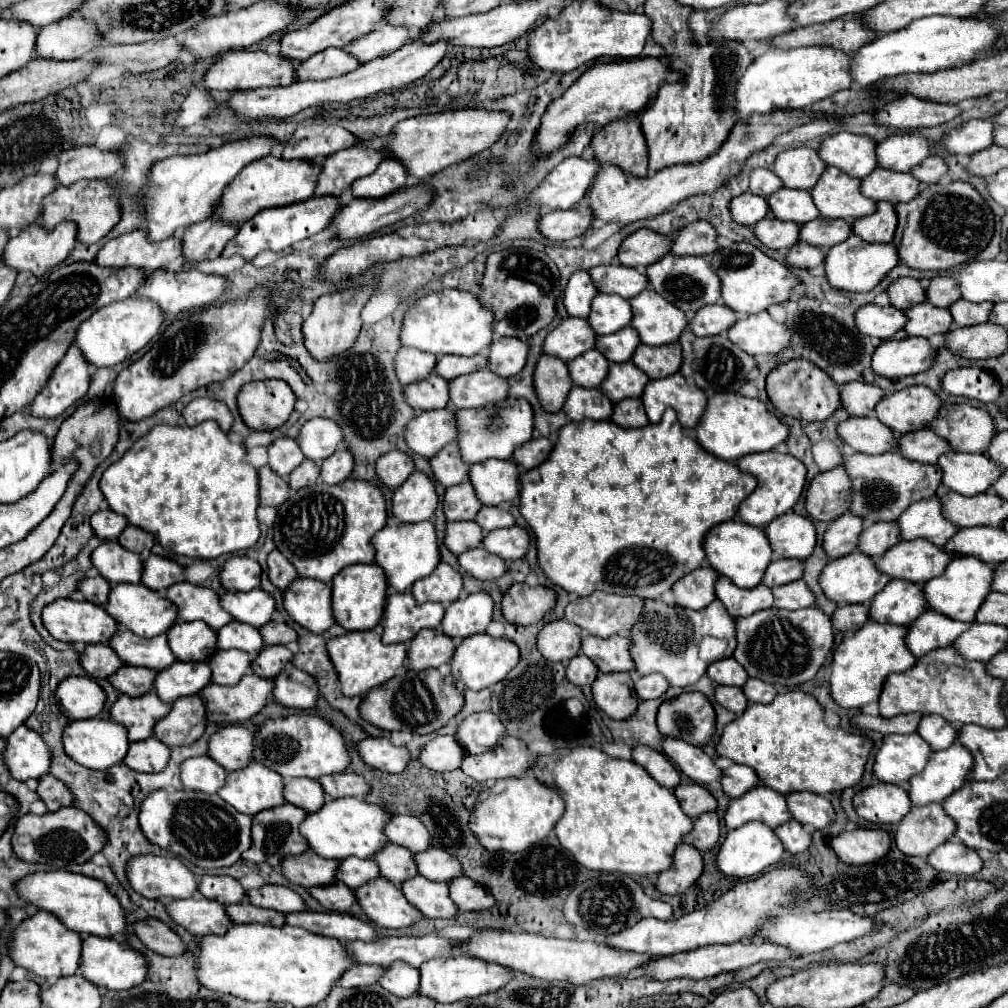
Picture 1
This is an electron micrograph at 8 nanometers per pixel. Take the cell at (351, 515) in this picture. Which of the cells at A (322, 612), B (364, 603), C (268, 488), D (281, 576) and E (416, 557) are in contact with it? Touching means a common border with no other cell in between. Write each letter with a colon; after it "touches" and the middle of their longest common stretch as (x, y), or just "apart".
A: touches (314, 578)
B: touches (351, 565)
C: touches (286, 499)
D: touches (288, 560)
E: touches (373, 544)

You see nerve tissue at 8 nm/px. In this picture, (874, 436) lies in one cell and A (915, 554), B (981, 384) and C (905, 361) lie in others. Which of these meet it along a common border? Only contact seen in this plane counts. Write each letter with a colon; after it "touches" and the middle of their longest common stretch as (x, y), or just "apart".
A: apart
B: apart
C: apart

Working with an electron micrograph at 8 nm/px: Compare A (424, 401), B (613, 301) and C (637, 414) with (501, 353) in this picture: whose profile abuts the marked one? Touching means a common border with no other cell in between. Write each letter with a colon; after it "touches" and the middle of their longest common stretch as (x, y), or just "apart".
A: apart
B: apart
C: apart

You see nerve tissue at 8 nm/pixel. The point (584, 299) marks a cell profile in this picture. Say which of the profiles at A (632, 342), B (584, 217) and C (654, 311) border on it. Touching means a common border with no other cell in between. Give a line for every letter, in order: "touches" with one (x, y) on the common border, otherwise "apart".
A: apart
B: apart
C: apart

